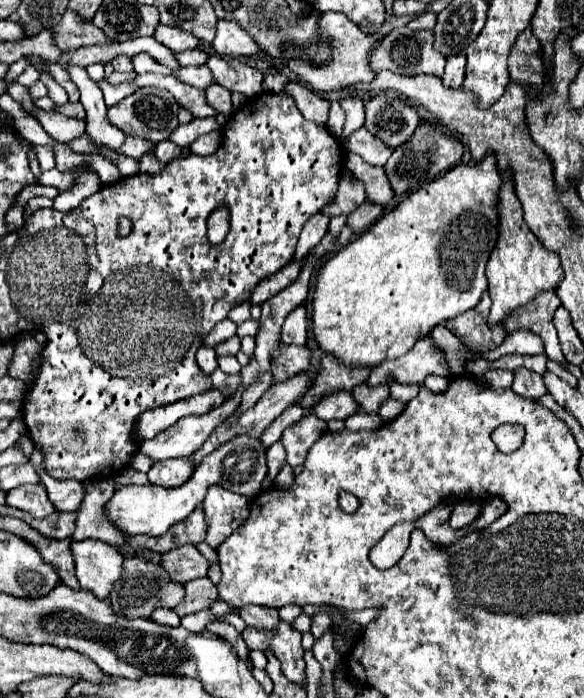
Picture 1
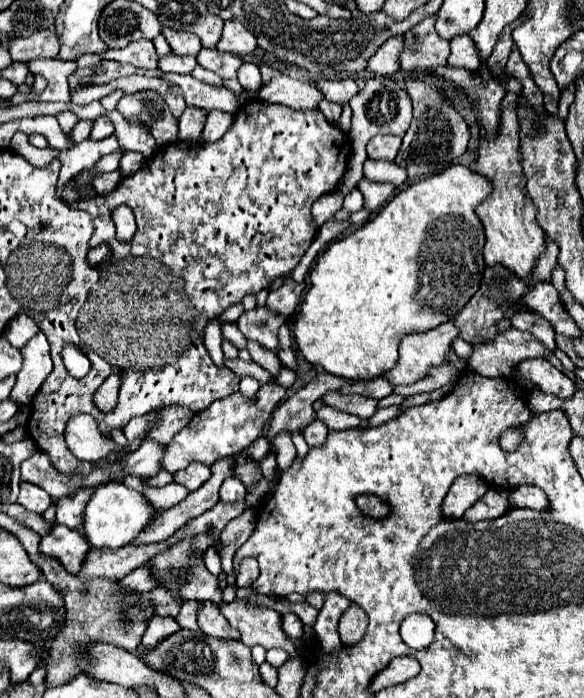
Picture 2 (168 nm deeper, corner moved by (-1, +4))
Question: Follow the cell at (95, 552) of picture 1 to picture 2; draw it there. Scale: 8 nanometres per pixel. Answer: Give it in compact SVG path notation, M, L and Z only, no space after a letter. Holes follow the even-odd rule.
M53 525L51 531L45 537L41 537L41 543L39 543L41 555L59 559L61 565L73 575L81 569L87 551L89 551L89 545L83 533L73 531L65 525Z

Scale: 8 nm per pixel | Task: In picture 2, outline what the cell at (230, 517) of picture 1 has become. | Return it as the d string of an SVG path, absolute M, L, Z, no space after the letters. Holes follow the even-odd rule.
M229 477L229 479L223 481L221 491L219 491L219 497L225 503L237 503L237 501L243 501L245 499L245 493L247 493L245 485L237 477Z

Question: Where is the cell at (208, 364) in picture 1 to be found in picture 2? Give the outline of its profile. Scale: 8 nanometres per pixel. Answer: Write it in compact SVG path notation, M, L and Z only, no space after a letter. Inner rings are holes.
M215 317L215 321L211 321L207 327L205 327L205 347L211 355L211 359L217 363L217 365L223 365L223 351L221 351L221 343L223 343L223 335L221 335L221 321L219 317Z

